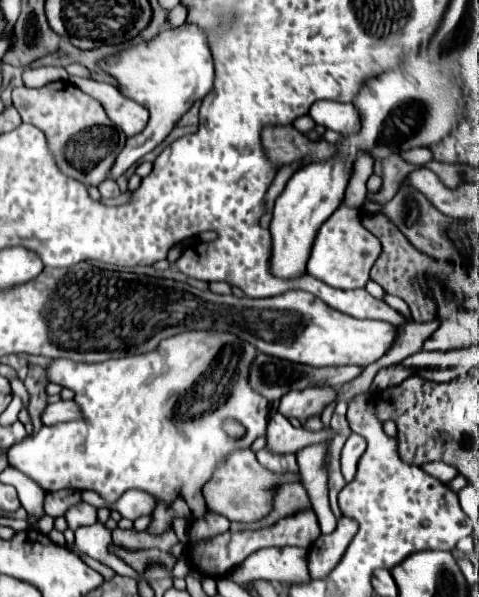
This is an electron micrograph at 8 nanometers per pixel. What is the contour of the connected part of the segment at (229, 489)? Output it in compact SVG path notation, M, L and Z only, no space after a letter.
M247 448L247 450L235 450L235 452L231 452L231 456L227 456L225 464L221 464L221 468L217 468L213 478L203 486L203 496L205 496L207 506L213 512L223 514L229 520L253 522L271 510L271 498L273 498L279 484L299 482L299 480L301 480L299 474L277 476L275 472L261 468L255 453L251 448Z

